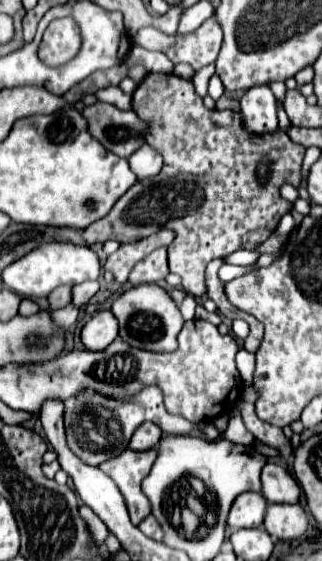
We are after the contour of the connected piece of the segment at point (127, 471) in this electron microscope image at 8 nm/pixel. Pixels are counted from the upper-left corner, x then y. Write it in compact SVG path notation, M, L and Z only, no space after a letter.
M127 448L119 456L99 464L99 468L117 484L119 492L123 494L133 524L141 522L141 518L145 518L151 512L149 500L141 492L141 482L149 474L155 456L157 456L155 448L145 452L135 452Z

